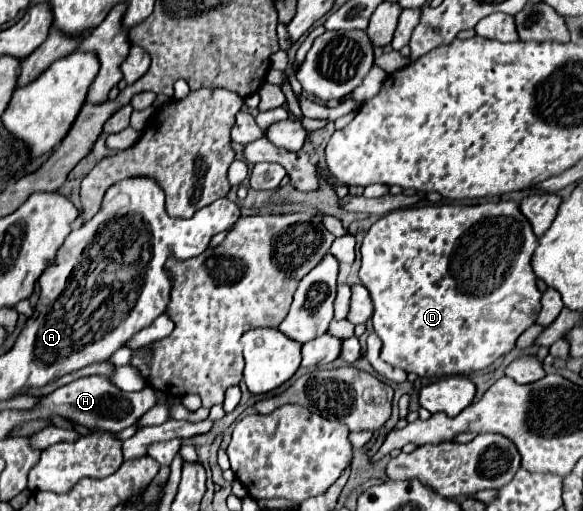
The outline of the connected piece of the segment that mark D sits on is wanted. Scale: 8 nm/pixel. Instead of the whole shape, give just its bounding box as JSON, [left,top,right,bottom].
[359,201,541,379]

